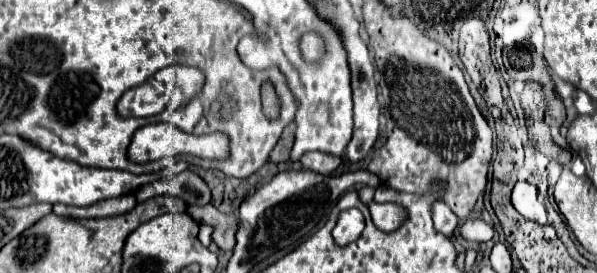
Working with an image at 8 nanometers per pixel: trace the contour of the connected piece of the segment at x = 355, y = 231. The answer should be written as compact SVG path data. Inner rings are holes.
M352 207L352 209L346 209L340 213L332 235L338 245L348 245L360 237L362 229L364 229L364 217L362 217L360 209Z

